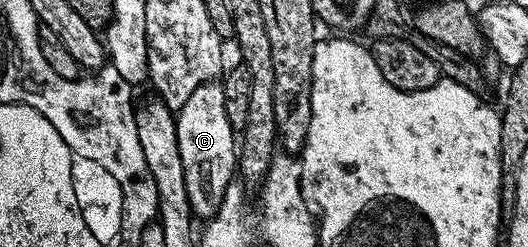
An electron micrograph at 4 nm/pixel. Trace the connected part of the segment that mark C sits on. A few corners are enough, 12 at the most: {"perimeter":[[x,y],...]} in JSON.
{"perimeter":[[221,84],[176,116],[191,214],[212,218],[235,180],[236,130]]}

